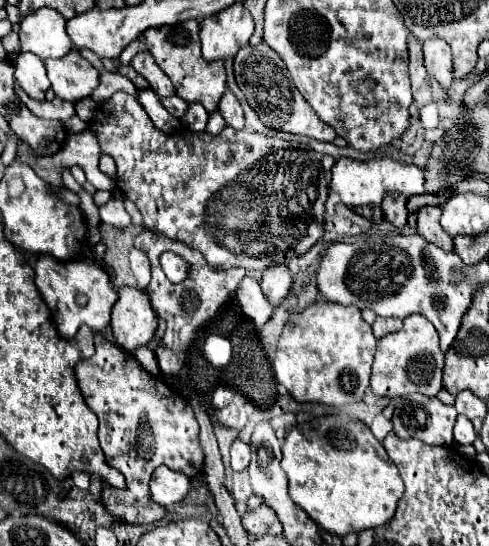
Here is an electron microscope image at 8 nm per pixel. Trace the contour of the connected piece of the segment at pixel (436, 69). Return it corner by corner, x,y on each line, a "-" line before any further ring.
442,39
424,41
424,65
430,77
438,79
444,91
448,91
452,83
452,53

